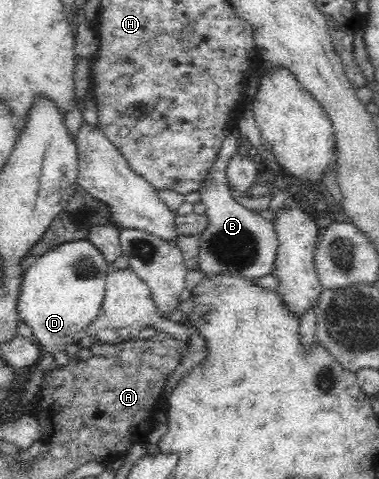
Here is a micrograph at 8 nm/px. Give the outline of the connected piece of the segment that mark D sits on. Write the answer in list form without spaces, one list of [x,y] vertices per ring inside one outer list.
[[[87,239],[66,242],[37,256],[22,273],[18,315],[33,331],[42,353],[49,353],[59,367],[68,364],[66,348],[85,336],[85,329],[100,313],[111,265]]]

